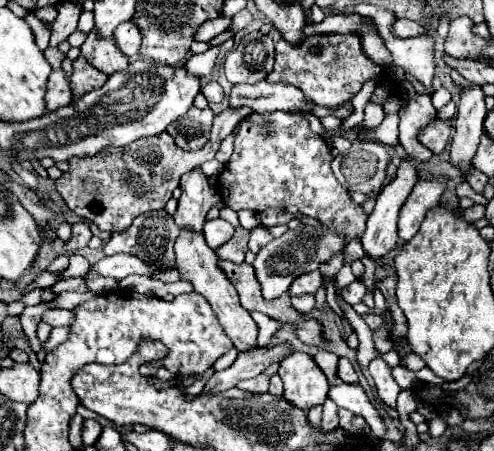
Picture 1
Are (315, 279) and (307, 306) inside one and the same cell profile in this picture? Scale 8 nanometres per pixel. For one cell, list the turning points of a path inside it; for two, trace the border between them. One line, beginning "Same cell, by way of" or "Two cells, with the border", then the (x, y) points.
Two cells, with the border (291, 296), (302, 296), (305, 294), (314, 296)

